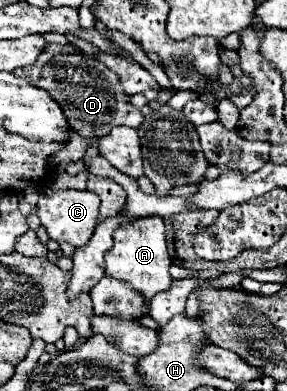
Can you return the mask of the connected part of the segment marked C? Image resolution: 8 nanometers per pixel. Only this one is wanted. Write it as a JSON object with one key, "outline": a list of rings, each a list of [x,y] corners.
{"outline":[[[46,190],[40,194],[38,198],[38,218],[40,218],[40,224],[46,228],[48,236],[52,240],[56,240],[58,244],[62,242],[68,242],[72,246],[84,246],[96,224],[98,224],[98,206],[100,206],[100,200],[98,196],[90,194],[88,190]]]}

